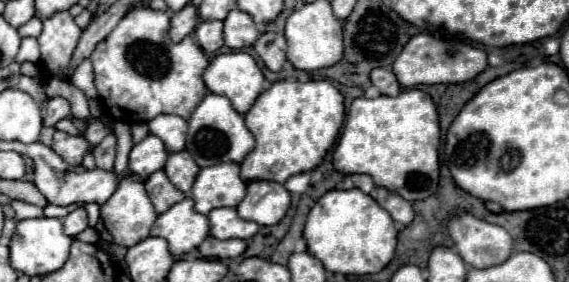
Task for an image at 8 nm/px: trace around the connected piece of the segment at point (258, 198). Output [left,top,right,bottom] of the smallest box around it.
[237,181,291,225]

